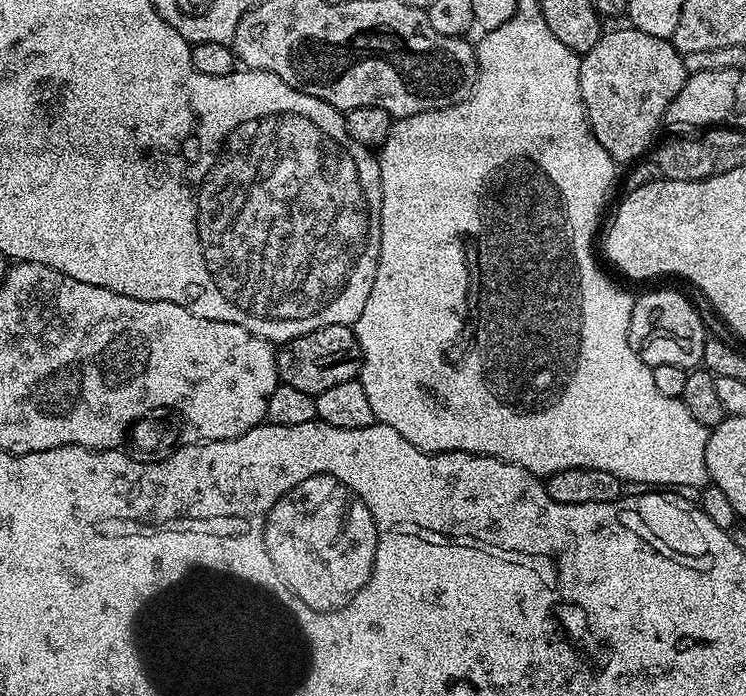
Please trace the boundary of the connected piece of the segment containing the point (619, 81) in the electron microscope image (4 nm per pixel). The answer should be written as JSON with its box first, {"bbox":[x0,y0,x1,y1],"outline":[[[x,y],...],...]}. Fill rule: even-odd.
{"bbox":[580,26,689,166],"outline":[[[631,26],[605,31],[590,51],[583,53],[580,62],[580,93],[594,138],[610,154],[617,165],[624,166],[636,160],[654,144],[652,135],[664,124],[664,115],[670,102],[682,90],[689,73],[684,68],[684,56],[672,45],[671,39],[654,38],[654,34],[642,34]]]}

